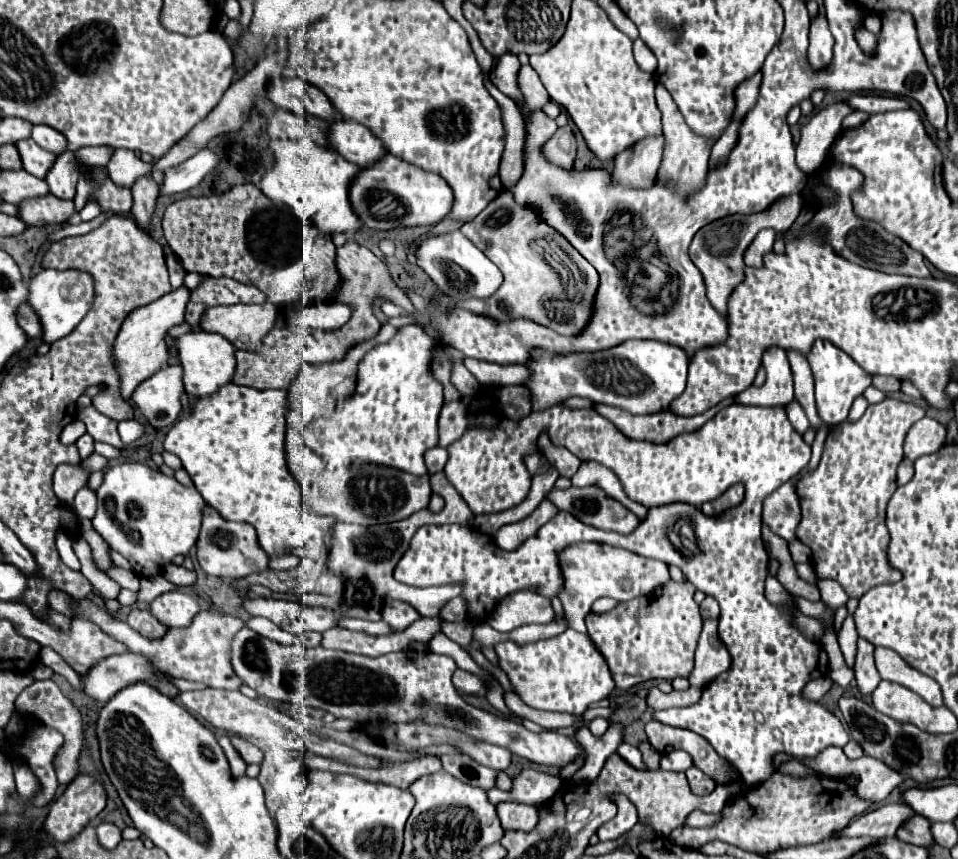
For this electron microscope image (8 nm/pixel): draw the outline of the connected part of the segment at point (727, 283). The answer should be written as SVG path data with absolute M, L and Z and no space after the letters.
M777 201L767 211L753 213L753 215L729 215L729 217L723 217L719 221L705 225L701 231L695 233L695 237L689 245L689 257L703 275L709 303L724 317L727 316L727 298L731 295L733 287L737 283L741 283L741 279L743 279L743 265L745 265L743 253L745 253L747 245L751 245L751 241L763 227L771 227L775 231L787 231L791 227L793 219L797 219L797 215L799 215L797 209L793 213L789 203Z

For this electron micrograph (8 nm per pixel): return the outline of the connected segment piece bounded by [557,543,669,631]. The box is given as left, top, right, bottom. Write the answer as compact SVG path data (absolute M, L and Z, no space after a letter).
M579 543L579 545L569 545L563 551L559 551L559 569L563 577L563 589L559 591L559 599L563 603L569 627L575 631L585 631L585 615L591 611L591 605L599 597L613 597L617 601L629 601L641 595L647 595L651 589L657 585L663 585L669 581L669 571L663 561L657 559L647 559L651 557L641 557L637 553L631 553L627 549L617 549L611 545L601 545L601 543Z

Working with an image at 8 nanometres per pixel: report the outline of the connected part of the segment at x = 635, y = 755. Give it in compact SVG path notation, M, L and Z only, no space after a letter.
M623 743L623 745L617 749L617 753L619 753L631 767L641 769L641 771L647 769L645 763L643 763L643 755L641 755L641 751L639 751L637 747L633 747L633 745L629 745L629 743Z

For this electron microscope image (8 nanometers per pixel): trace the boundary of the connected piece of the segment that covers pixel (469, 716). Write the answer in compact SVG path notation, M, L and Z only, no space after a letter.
M243 627L231 641L231 665L235 675L239 675L239 679L247 687L255 689L261 697L317 707L335 715L337 719L341 717L357 723L409 723L411 719L427 719L427 723L447 723L447 727L459 727L459 731L467 731L467 735L475 735L475 739L507 747L511 753L531 763L557 769L563 769L583 753L583 747L575 745L575 741L567 735L555 731L533 733L519 723L513 723L499 715L491 715L489 711L465 703L451 683L451 675L457 665L449 655L405 649L381 657L363 657L325 647L289 647L265 639L255 631Z

